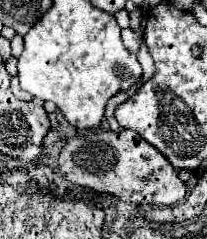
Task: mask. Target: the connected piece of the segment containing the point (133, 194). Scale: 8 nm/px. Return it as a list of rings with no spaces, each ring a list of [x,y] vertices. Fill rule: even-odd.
[[[131,130],[121,132],[89,132],[67,140],[59,154],[59,168],[63,176],[77,184],[91,188],[95,192],[105,192],[117,196],[125,202],[135,204],[155,204],[173,206],[185,198],[187,186],[179,180],[177,170],[155,150],[147,140]],[[159,184],[159,186],[151,186]]]

